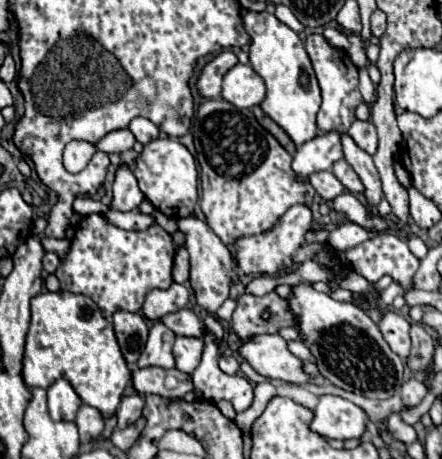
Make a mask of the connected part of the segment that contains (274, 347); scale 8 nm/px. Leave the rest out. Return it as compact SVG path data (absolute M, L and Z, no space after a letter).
M279 334L253 336L243 342L239 352L265 378L291 384L307 384L311 380L311 374L303 370L303 360L287 348L287 340Z

